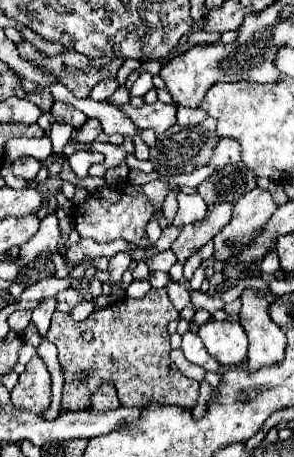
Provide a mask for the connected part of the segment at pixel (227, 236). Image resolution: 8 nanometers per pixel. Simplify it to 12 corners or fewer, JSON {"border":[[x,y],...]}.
{"border":[[251,190],[233,204],[231,222],[213,238],[227,262],[253,240],[277,204]]}

